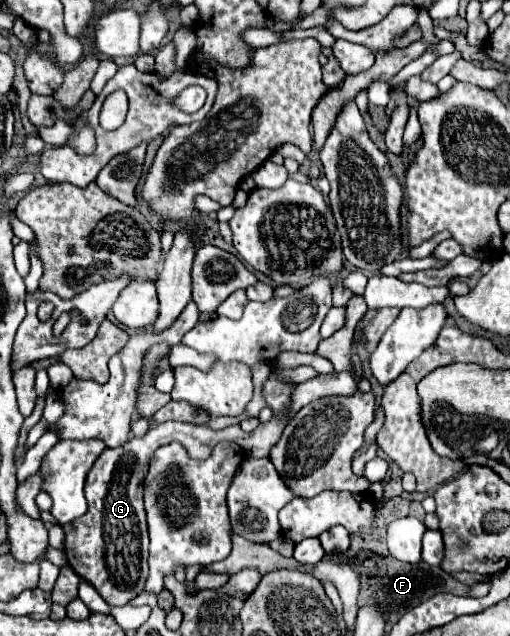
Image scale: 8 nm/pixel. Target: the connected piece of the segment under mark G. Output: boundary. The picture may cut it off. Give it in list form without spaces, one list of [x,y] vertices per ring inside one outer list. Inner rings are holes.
[[[356,352],[352,354],[352,360],[354,360],[352,372],[318,375],[312,380],[296,384],[290,396],[290,406],[288,406],[290,412],[286,410],[286,416],[274,414],[268,422],[260,422],[254,432],[246,433],[240,430],[238,424],[226,427],[224,430],[212,430],[208,426],[196,426],[186,422],[162,422],[162,424],[150,424],[144,436],[140,438],[132,436],[126,444],[122,444],[122,448],[106,448],[86,476],[84,494],[88,500],[88,512],[62,526],[66,534],[64,540],[66,560],[72,566],[72,570],[80,578],[92,582],[92,586],[110,606],[128,604],[142,592],[148,576],[148,528],[142,502],[142,488],[148,472],[148,462],[154,450],[160,448],[162,444],[178,440],[188,450],[190,458],[206,460],[218,442],[234,442],[250,456],[266,458],[270,454],[270,448],[280,440],[286,424],[294,418],[294,414],[300,408],[324,396],[338,396],[338,394],[348,396],[358,390],[356,382],[362,376],[362,368]]]

